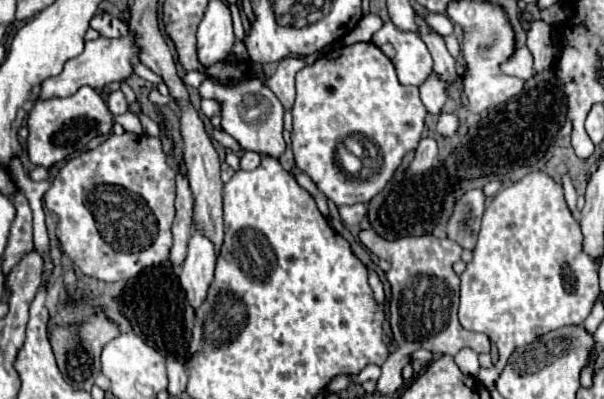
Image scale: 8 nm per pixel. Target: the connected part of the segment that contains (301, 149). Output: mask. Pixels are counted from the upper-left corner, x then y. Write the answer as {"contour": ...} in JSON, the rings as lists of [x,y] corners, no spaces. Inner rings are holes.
{"contour":[[[354,43],[340,49],[332,49],[326,55],[320,55],[312,65],[306,65],[296,73],[296,101],[292,107],[292,155],[296,167],[306,173],[314,185],[336,205],[354,205],[354,203],[370,203],[374,195],[378,195],[386,183],[394,177],[400,167],[404,155],[418,147],[422,137],[426,107],[420,101],[416,87],[404,87],[394,71],[392,61],[374,45],[374,43]],[[360,133],[378,143],[379,154],[384,161],[378,175],[366,179],[366,183],[354,183],[346,179],[342,171],[338,171],[338,163],[334,163],[334,151],[338,141],[346,135]]]}

